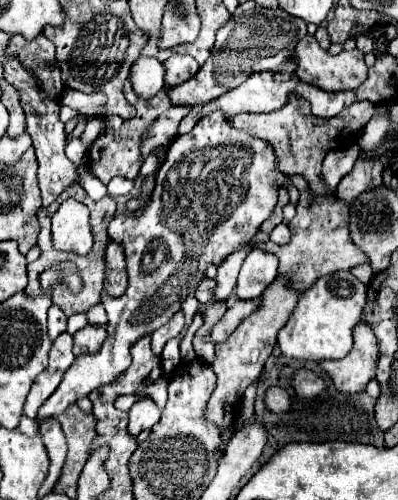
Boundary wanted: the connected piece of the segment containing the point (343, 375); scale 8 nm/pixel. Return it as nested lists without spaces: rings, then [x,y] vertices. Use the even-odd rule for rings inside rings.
[[[361,322],[353,330],[353,336],[355,336],[353,350],[345,358],[321,362],[321,366],[331,374],[337,390],[347,394],[365,390],[367,382],[375,378],[379,358],[379,346],[369,324]]]

